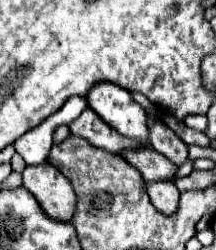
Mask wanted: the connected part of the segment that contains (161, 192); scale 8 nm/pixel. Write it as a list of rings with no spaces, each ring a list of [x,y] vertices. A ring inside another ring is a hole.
[[[147,182],[147,194],[157,210],[173,214],[179,204],[179,190],[173,182]]]

